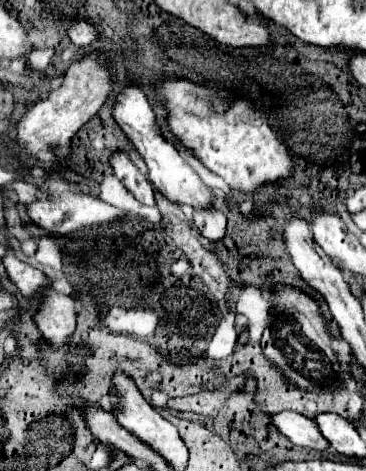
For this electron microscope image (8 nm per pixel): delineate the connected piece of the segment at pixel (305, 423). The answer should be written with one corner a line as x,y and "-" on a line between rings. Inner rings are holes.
285,410
279,414
271,414
271,424
297,446
313,448
313,450
327,450
329,446
325,438
321,438
317,424
299,412

